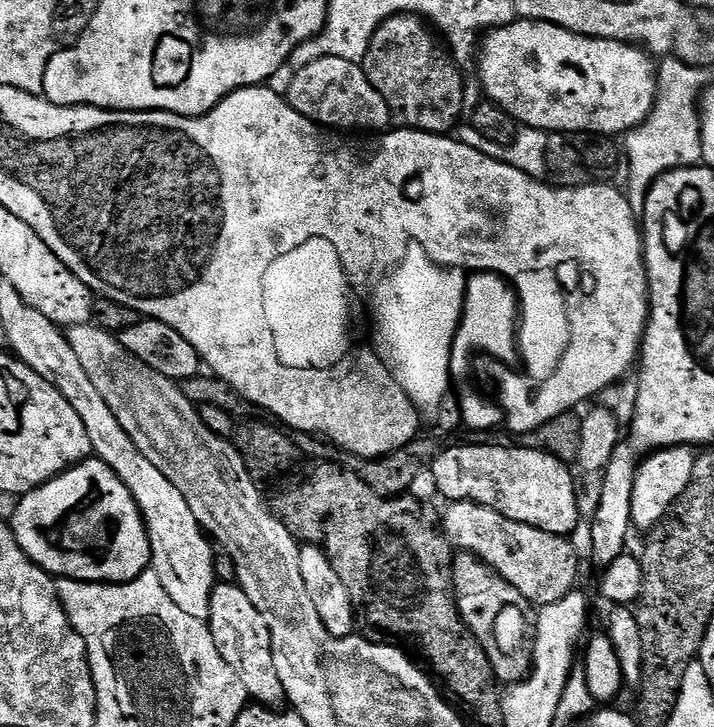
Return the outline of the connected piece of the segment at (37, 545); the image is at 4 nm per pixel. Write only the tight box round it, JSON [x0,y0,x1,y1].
[10,458,152,584]

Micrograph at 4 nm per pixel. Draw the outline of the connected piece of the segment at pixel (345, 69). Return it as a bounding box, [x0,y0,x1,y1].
[286,56,393,134]

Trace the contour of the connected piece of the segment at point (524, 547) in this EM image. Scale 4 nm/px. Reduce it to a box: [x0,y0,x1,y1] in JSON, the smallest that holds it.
[442,500,580,606]

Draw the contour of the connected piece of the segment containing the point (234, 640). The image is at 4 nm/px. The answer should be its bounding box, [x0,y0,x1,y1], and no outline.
[206,583,286,706]

